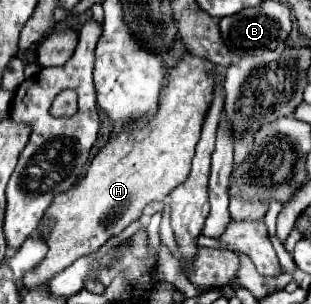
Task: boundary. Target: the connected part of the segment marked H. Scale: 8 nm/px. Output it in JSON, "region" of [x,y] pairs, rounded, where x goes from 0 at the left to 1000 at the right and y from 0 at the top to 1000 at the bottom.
{"region":[[[592,178],[540,237],[534,283],[521,289],[521,322],[508,336],[508,362],[495,388],[476,401],[476,414],[444,421],[444,428],[373,428],[373,447],[354,454],[354,467],[302,513],[289,533],[277,572],[264,579],[257,599],[225,612],[225,625],[180,638],[174,664],[148,691],[148,743],[161,757],[141,757],[141,783],[154,796],[154,836],[135,855],[135,868],[90,895],[77,908],[84,947],[129,941],[154,921],[167,921],[186,895],[219,882],[238,855],[283,842],[296,829],[315,829],[322,809],[334,809],[360,776],[379,776],[405,743],[418,743],[431,724],[457,711],[457,691],[469,671],[508,658],[534,658],[534,645],[579,612],[605,572],[611,572],[611,533],[624,520],[624,487],[643,454],[650,401],[662,382],[662,362],[682,336],[682,303],[688,303],[688,237],[695,211],[669,204],[662,191]]]}

